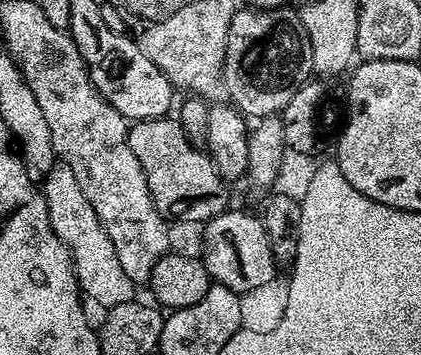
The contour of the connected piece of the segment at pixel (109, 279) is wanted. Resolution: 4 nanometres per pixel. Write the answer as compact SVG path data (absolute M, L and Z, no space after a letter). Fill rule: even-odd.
M60 163L54 165L44 177L43 192L51 227L58 239L69 248L69 255L73 258L73 267L77 274L77 284L82 294L88 300L90 297L91 300L105 305L104 307L134 300L134 282L123 275L123 267L119 267L115 247L103 231L91 203L87 203L87 195L79 191L79 183L75 183L75 175L71 175L71 167Z

